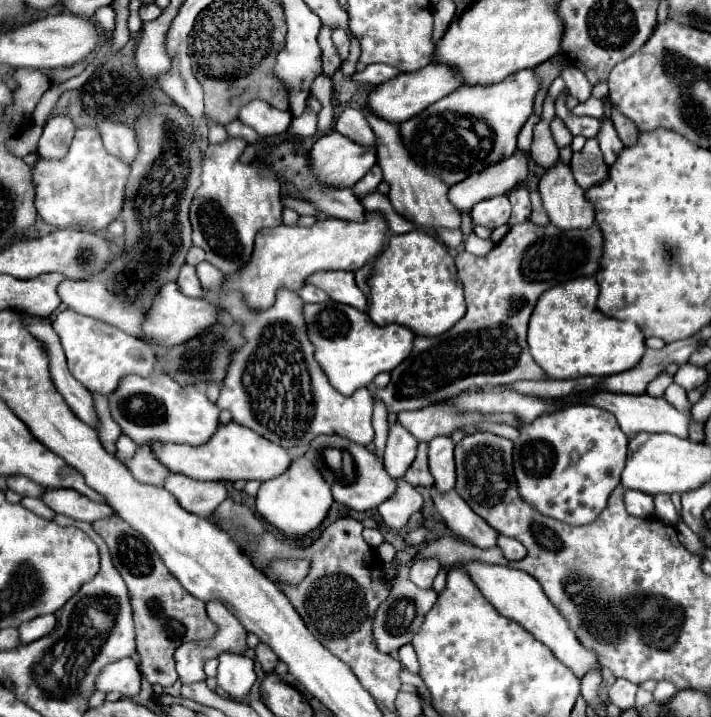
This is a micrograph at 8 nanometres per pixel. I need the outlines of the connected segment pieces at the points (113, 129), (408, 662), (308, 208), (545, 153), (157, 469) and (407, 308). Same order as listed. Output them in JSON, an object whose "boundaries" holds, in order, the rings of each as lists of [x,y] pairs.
{"boundaries":[[[[100,122],[98,132],[110,154],[122,158],[126,164],[134,160],[138,144],[134,138],[134,130],[130,126],[124,126],[122,122]]],[[[410,644],[402,646],[402,648],[398,650],[398,656],[400,656],[400,662],[402,662],[402,666],[404,666],[404,668],[408,668],[412,674],[418,674],[418,668],[420,668],[420,664],[418,664],[416,652],[412,650],[412,646],[410,646]]],[[[285,196],[281,198],[282,204],[284,207],[288,207],[296,211],[299,215],[312,215],[315,216],[318,213],[318,210],[310,203],[293,199],[290,196]]],[[[546,98],[540,122],[534,126],[534,142],[532,142],[532,148],[530,148],[532,160],[546,170],[560,160],[558,146],[554,144],[554,138],[552,138],[552,132],[550,132],[552,118],[554,118],[554,102],[550,98]]],[[[140,446],[130,460],[124,460],[124,464],[132,472],[132,476],[144,484],[162,486],[164,478],[170,474],[168,468],[160,464],[160,460],[156,460],[150,446]]],[[[424,230],[390,236],[388,246],[372,266],[370,310],[368,316],[378,326],[402,324],[418,336],[440,336],[450,330],[464,314],[464,288],[456,278],[454,258],[438,238]]]]}

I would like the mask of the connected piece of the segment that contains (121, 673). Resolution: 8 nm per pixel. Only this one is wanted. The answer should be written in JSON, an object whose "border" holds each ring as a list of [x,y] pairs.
{"border":[[[122,658],[104,666],[96,678],[96,690],[100,692],[120,692],[122,696],[136,696],[140,692],[140,672],[132,658]]]}

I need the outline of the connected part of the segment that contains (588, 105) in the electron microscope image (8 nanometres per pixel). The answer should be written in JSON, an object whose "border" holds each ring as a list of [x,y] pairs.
{"border":[[[588,98],[584,104],[578,104],[572,114],[576,116],[594,116],[598,120],[604,118],[604,102],[602,100],[596,100],[596,98]]]}

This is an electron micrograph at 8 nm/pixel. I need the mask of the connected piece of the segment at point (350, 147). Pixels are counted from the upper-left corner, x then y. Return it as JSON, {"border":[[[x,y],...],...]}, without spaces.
{"border":[[[336,130],[316,140],[310,156],[316,178],[326,186],[354,186],[376,164],[376,148],[356,144]]]}

